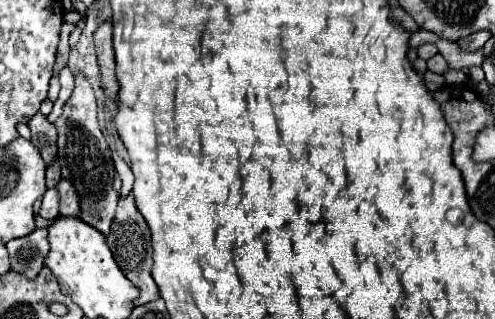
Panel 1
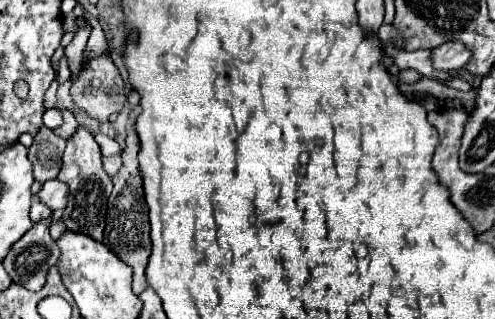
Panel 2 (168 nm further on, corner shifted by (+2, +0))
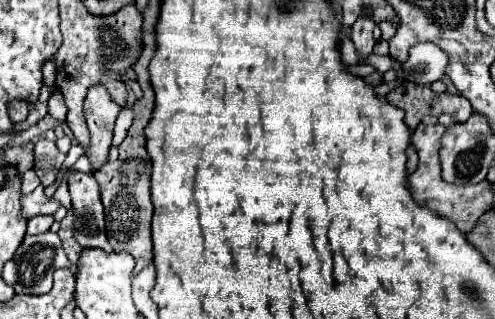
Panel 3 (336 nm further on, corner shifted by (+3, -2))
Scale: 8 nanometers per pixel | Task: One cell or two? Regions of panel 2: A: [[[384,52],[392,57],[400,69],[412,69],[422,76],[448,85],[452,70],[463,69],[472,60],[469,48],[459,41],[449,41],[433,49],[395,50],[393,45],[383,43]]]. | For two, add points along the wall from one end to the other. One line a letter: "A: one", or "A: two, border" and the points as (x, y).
A: two, border (432, 49), (433, 65), (450, 73)

